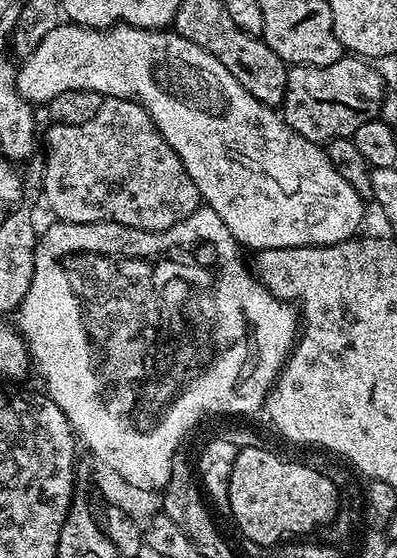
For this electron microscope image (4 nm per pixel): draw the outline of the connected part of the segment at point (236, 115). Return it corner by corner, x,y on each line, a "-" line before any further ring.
62,21
44,37
40,46
27,59
21,60
17,73
18,92
32,105
49,105
52,97
60,97
60,93
69,93
72,89
92,89
92,93
100,93
111,99
137,99
138,104
152,117
156,129
160,129
164,141
172,145
184,169
188,169
188,177
192,177
196,189
202,195
202,203
211,207
220,217
220,221
228,225
228,233
232,233
232,237
243,248
251,247
251,252
289,247
327,247
333,243
353,239
359,234
358,226
362,223
364,200
358,196
356,189
352,189
352,185
348,185
348,181
344,181
344,177
340,177
340,173
336,173
332,161
328,161
325,150
319,144
308,141
308,137
300,137
300,133
289,127
275,108
256,101
256,97
252,97
252,93
248,93
248,89
244,89
244,85
240,85
240,81
236,81
236,77
232,77
232,73
228,73
228,69
224,69
224,65
220,65
220,61
216,61
212,53
208,53
208,49
200,49
200,45
188,41
188,37
180,37
173,29
130,27
126,23
103,29
82,27
78,23

